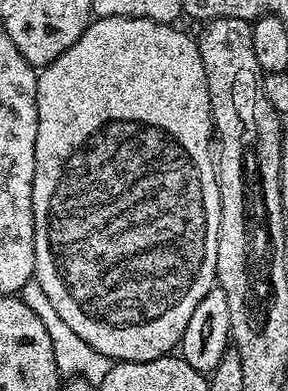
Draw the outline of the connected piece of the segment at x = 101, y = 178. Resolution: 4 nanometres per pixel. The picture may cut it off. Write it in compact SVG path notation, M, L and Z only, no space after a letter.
M106 17L105 19L93 18L88 28L62 53L62 57L55 59L48 67L43 68L36 77L36 104L38 105L38 137L36 138L36 164L34 165L34 185L32 186L32 208L34 209L34 261L36 262L35 282L42 285L42 293L50 297L50 305L58 312L58 317L86 341L98 353L106 353L113 361L122 363L141 363L154 361L164 355L171 355L179 348L182 333L186 333L186 325L194 309L198 309L198 301L210 293L212 287L217 286L216 266L218 265L218 229L222 221L222 205L220 204L220 186L216 180L217 164L214 162L214 128L212 126L212 106L210 93L206 85L206 69L202 65L200 45L195 38L192 39L184 31L179 31L179 26L171 23L155 23L149 19L135 19L134 17Z

